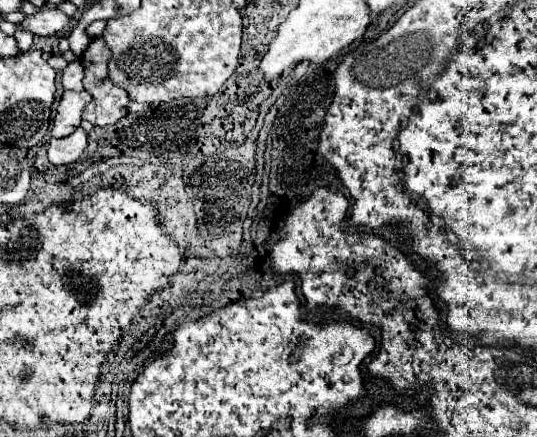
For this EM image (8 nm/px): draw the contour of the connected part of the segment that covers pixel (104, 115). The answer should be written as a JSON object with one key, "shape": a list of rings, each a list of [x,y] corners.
{"shape":[[[93,38],[91,44],[87,46],[87,50],[81,56],[81,64],[85,70],[85,90],[93,96],[93,100],[87,104],[83,118],[89,120],[93,126],[109,126],[109,124],[117,124],[121,118],[127,116],[127,106],[131,104],[131,98],[125,94],[125,90],[121,90],[117,84],[111,82],[109,78],[109,48],[105,46],[103,38]]]}

